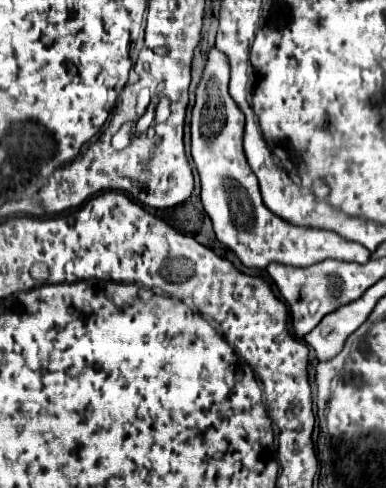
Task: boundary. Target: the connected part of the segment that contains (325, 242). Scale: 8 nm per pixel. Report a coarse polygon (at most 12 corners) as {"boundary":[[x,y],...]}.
{"boundary":[[210,49],[192,159],[220,243],[246,267],[366,263],[334,231],[290,227],[242,149],[230,63]]}

